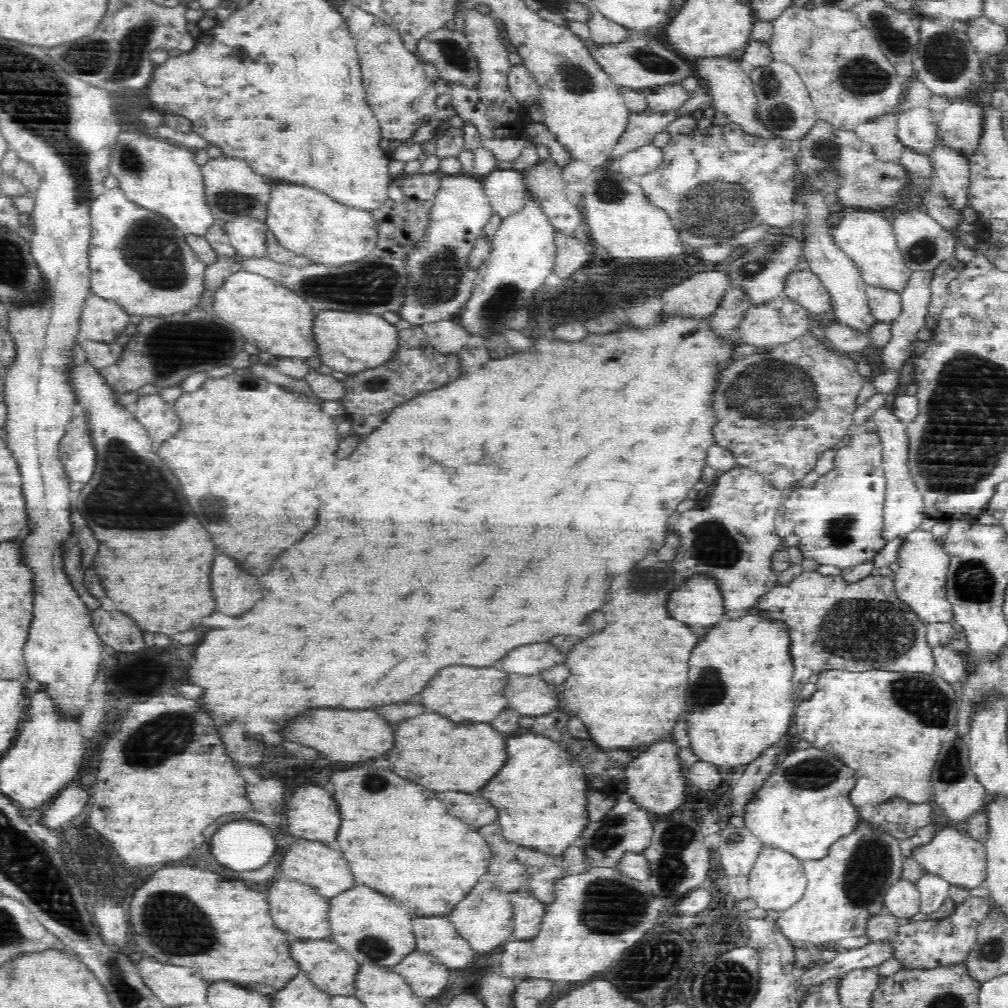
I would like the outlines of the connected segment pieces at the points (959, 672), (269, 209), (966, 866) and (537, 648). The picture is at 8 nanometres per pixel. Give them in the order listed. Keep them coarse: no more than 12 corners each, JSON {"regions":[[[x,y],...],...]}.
{"regions":[[[948,645],[931,647],[934,672],[959,687],[969,674],[964,656]],[[274,183],[275,242],[333,268],[370,257],[371,212]],[[936,828],[910,856],[947,885],[983,886],[983,843]],[[540,642],[510,650],[508,673],[540,676],[564,664],[554,646]]]}

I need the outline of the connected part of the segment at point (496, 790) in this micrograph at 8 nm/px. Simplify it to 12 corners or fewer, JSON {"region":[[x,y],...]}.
{"region":[[508,734],[479,792],[509,843],[547,855],[589,822],[579,761]]}

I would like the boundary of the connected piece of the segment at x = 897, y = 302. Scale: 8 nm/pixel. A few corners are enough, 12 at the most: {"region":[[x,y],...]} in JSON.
{"region":[[866,284],[872,316],[890,324],[901,313],[901,294]]}

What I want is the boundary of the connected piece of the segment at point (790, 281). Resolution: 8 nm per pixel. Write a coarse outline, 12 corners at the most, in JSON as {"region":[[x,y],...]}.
{"region":[[812,270],[786,276],[784,295],[810,313],[832,310],[827,288]]}

